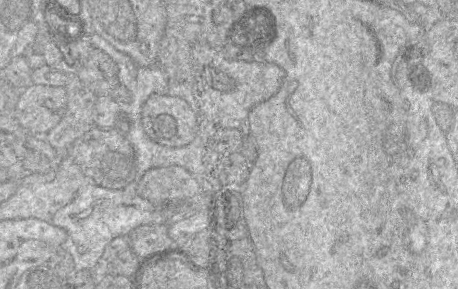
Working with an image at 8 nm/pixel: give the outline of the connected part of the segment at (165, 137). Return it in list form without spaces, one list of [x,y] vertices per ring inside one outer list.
[[[153,94],[144,103],[141,123],[147,136],[165,147],[184,147],[197,135],[197,117],[189,104],[168,94]]]

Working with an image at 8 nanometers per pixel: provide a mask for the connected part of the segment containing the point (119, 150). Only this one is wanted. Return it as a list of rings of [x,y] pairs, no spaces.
[[[93,127],[75,140],[64,156],[70,156],[87,180],[108,189],[122,189],[134,180],[136,155],[127,137],[116,129]]]

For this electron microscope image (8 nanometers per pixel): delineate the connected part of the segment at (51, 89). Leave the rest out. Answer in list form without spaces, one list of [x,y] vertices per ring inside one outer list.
[[[32,84],[21,91],[13,115],[28,133],[45,136],[60,122],[66,108],[65,87]]]

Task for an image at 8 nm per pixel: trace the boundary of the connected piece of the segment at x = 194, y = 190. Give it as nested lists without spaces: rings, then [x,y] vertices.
[[[181,166],[152,168],[144,173],[137,194],[154,206],[178,203],[199,193],[195,178]]]

